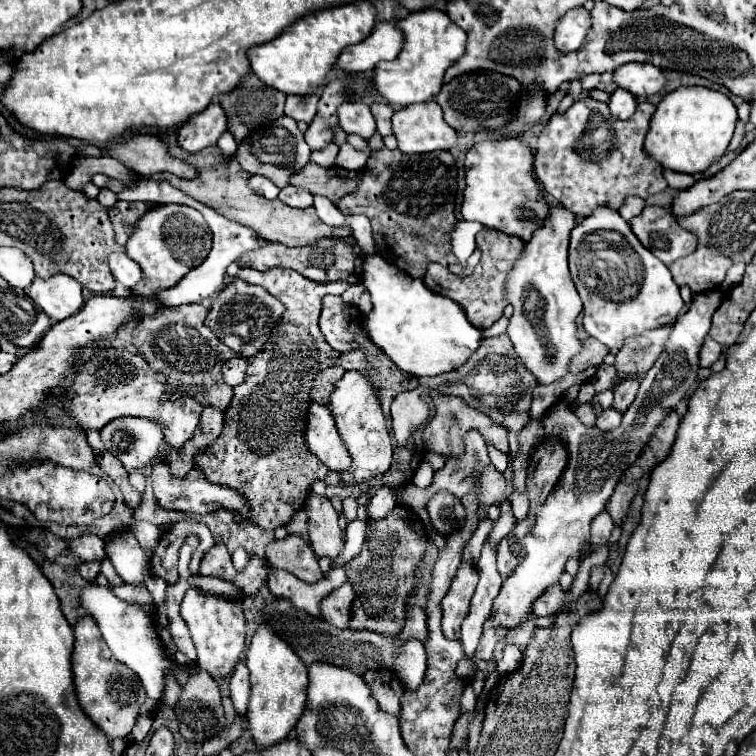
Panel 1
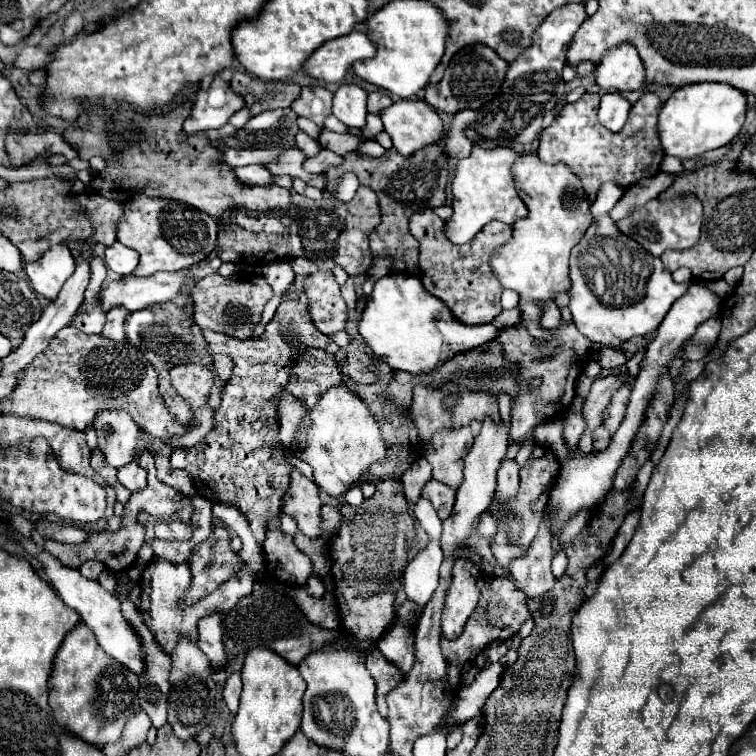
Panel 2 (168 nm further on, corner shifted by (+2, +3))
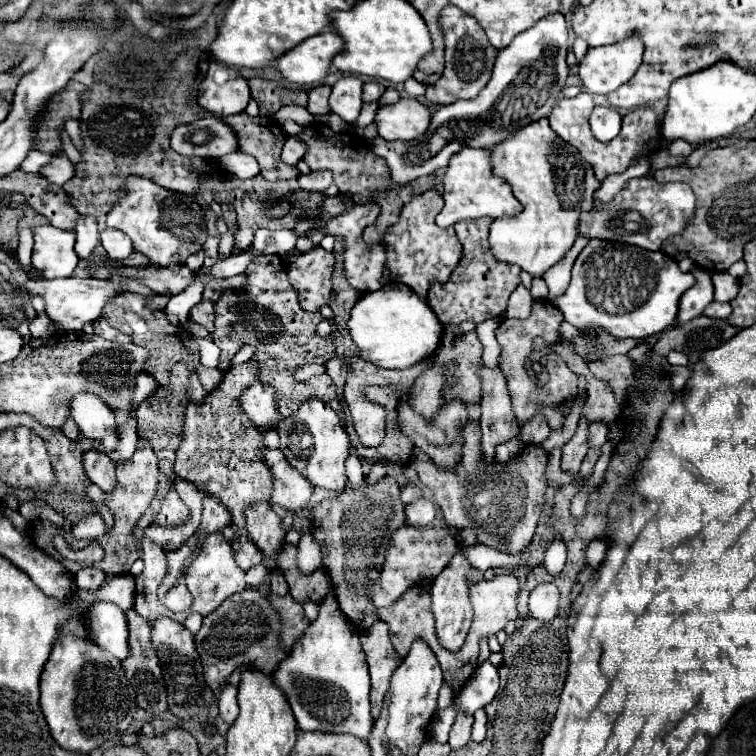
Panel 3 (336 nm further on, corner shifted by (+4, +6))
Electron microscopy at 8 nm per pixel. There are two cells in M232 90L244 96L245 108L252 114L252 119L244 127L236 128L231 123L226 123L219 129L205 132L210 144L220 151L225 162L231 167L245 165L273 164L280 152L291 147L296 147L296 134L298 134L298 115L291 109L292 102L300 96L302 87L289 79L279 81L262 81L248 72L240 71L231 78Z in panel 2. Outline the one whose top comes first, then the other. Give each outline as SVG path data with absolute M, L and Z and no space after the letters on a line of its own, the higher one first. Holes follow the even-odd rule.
M242 70L231 78L231 86L235 93L244 96L245 108L252 116L263 111L291 108L302 92L302 87L289 79L264 82Z
M278 108L263 111L253 116L244 127L236 128L231 123L226 123L219 129L211 129L205 132L210 144L220 151L225 162L231 167L245 165L268 165L273 164L280 152L291 147L296 147L296 134L298 134L298 115L291 108Z

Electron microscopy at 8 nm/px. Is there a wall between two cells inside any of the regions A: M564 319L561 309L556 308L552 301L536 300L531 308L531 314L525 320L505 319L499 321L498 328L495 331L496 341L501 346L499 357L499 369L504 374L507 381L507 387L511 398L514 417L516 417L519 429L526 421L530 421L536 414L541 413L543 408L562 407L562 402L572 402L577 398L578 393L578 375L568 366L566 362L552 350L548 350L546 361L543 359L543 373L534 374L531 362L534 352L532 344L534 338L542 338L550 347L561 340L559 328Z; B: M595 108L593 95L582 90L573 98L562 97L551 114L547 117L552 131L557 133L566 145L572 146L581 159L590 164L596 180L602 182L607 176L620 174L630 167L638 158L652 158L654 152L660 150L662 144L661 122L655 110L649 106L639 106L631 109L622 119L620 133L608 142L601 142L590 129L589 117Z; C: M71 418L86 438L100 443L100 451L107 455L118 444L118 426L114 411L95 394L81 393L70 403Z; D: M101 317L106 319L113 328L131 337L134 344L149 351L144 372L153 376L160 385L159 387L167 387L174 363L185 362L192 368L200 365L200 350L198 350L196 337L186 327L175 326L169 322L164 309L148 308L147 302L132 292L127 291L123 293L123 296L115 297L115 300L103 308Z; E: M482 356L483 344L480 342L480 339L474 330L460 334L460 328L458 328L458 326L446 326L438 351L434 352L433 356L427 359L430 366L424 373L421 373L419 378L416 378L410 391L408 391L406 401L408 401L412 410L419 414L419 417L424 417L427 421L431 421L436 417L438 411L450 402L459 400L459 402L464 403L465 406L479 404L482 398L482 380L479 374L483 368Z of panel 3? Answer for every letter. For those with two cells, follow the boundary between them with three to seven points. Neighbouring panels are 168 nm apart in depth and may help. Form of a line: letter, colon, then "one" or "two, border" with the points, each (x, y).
A: one
B: one
C: one
D: one
E: one

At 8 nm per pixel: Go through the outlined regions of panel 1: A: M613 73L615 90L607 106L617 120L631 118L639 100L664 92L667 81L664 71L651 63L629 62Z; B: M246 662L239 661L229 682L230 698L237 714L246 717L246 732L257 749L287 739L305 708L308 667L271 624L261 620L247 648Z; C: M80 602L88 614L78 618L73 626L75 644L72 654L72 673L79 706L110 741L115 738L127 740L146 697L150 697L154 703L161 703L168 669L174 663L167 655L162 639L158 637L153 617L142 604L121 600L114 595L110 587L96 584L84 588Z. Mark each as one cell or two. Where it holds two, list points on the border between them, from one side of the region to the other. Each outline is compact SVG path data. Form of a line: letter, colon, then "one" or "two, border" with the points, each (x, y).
A: two, border (614, 86), (627, 89), (638, 100)
B: two, border (245, 662), (251, 688), (245, 714)
C: two, border (88, 614), (95, 619), (103, 640), (111, 653), (135, 673), (141, 681), (147, 696)

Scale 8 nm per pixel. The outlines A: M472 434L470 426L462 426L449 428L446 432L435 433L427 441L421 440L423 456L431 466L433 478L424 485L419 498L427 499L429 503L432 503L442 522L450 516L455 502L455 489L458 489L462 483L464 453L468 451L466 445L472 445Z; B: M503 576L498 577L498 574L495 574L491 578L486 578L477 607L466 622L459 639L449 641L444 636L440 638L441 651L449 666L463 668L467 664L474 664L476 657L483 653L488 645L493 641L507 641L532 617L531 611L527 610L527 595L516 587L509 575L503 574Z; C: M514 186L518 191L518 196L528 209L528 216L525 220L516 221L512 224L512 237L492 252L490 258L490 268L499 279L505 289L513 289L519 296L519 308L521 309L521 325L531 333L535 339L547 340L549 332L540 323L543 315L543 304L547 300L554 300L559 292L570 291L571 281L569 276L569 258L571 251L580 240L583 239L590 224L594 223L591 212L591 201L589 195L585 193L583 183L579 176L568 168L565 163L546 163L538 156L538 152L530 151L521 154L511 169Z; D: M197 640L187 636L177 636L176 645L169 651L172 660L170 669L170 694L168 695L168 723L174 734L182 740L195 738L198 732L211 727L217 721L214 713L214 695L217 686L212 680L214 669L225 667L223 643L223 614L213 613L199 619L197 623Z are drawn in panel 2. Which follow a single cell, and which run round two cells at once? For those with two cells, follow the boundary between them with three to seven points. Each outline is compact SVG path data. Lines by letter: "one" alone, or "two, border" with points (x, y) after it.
A: two, border (432, 478), (447, 484), (454, 490)
B: one
C: one
D: two, border (196, 641), (197, 646), (214, 668)

